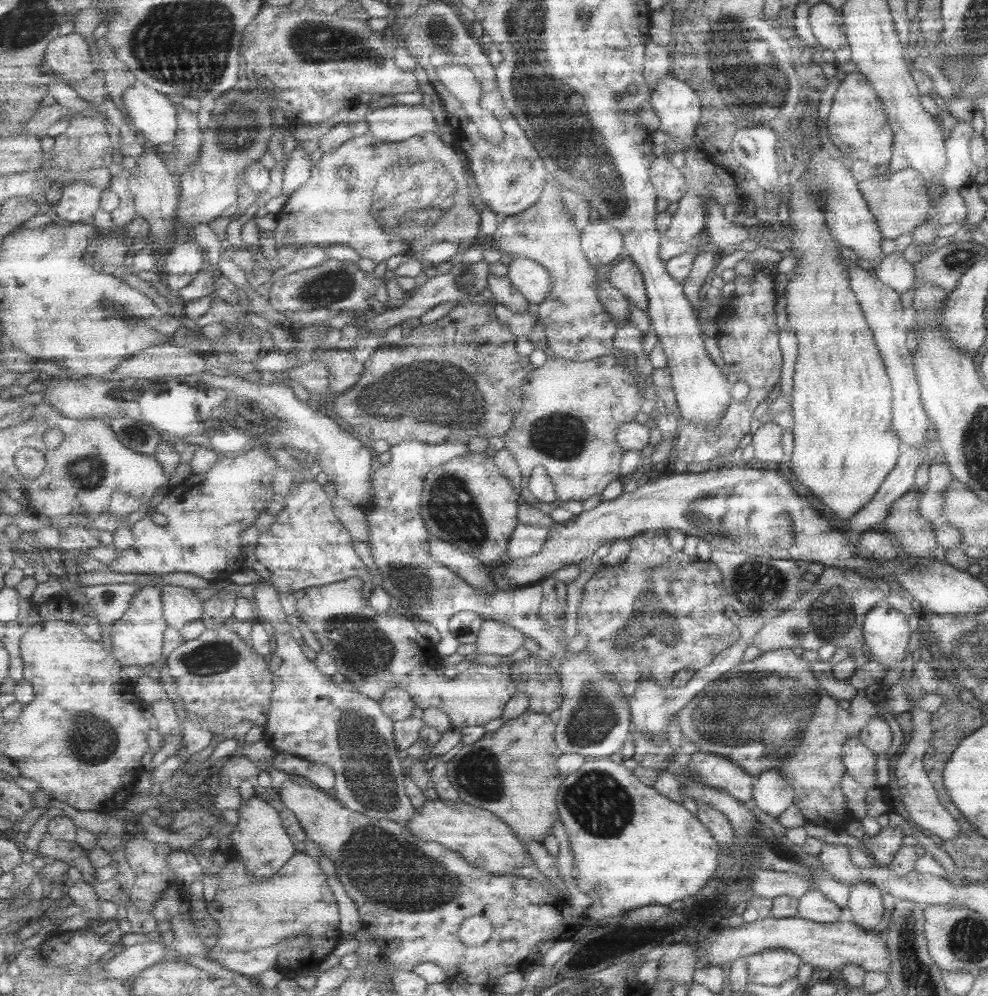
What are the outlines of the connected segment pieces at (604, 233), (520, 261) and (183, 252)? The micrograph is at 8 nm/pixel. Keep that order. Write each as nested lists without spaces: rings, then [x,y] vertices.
[[[597,220],[583,230],[583,250],[595,268],[601,268],[621,256],[627,256],[625,238],[621,236],[621,232],[603,220]]]
[[[513,258],[509,264],[507,278],[527,298],[529,304],[541,306],[551,296],[551,272],[531,258]]]
[[[197,242],[181,244],[171,250],[171,254],[165,258],[163,264],[163,276],[175,274],[191,274],[197,276],[205,266],[205,250]]]

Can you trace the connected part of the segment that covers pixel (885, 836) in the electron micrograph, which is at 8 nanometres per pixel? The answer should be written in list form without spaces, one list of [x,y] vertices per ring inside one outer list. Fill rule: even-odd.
[[[881,828],[881,832],[877,836],[865,838],[863,836],[863,846],[871,852],[871,856],[875,858],[875,862],[881,868],[887,868],[891,864],[891,860],[895,858],[897,850],[903,846],[901,844],[903,834],[897,828]]]

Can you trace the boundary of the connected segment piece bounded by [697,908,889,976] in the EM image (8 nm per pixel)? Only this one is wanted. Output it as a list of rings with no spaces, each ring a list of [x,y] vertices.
[[[847,908],[841,910],[841,920],[835,924],[815,924],[811,920],[803,918],[771,918],[767,916],[765,920],[755,920],[741,924],[737,928],[723,928],[723,932],[713,934],[705,938],[701,944],[697,944],[697,954],[699,954],[699,968],[703,966],[701,960],[707,960],[705,966],[723,966],[731,964],[733,960],[745,956],[753,956],[759,952],[769,952],[769,950],[787,950],[799,956],[803,964],[817,966],[821,970],[833,972],[833,976],[845,968],[847,964],[857,964],[859,968],[867,972],[885,972],[889,970],[889,952],[885,948],[885,938],[879,932],[863,932],[861,928],[851,924],[851,912]]]

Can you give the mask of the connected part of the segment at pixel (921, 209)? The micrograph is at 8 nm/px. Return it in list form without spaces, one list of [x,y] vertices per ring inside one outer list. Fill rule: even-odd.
[[[899,170],[899,172],[885,172],[877,174],[865,182],[857,184],[859,194],[863,196],[863,202],[869,208],[869,214],[873,214],[881,240],[895,240],[901,238],[901,234],[911,234],[917,224],[923,224],[929,218],[929,194],[923,188],[923,180],[915,170]]]

